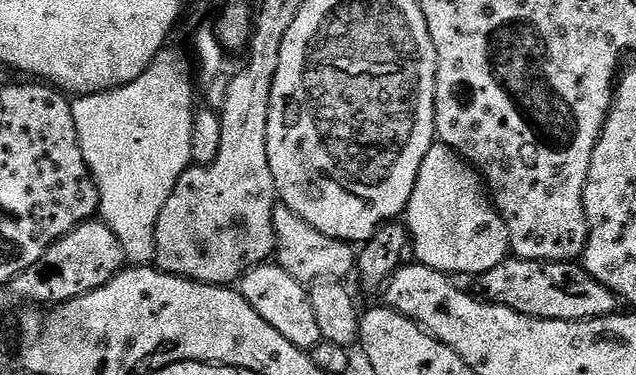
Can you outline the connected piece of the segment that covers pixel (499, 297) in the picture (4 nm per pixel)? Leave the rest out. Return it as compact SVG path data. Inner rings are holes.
M507 256L496 268L488 268L488 272L477 275L476 290L485 301L512 308L512 312L520 312L524 316L543 318L544 320L572 320L583 322L589 318L602 318L606 314L617 314L620 300L604 284L600 284L587 272L585 265L573 262L544 262Z

